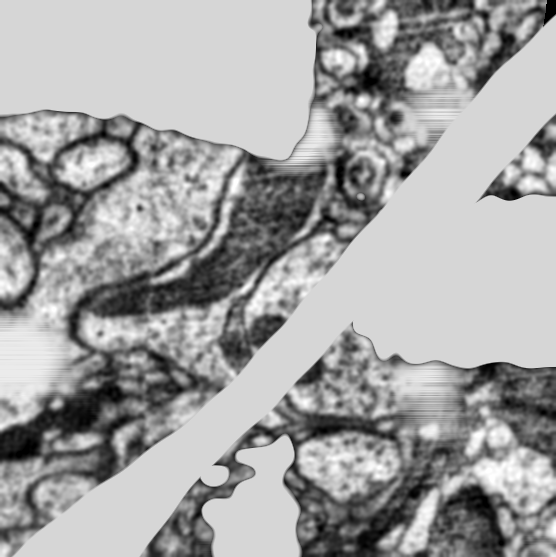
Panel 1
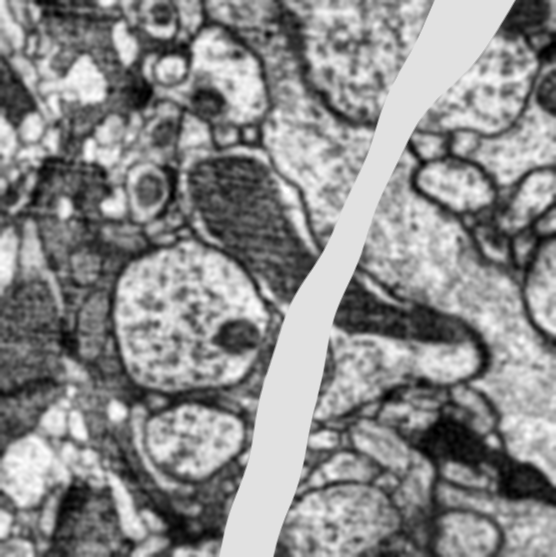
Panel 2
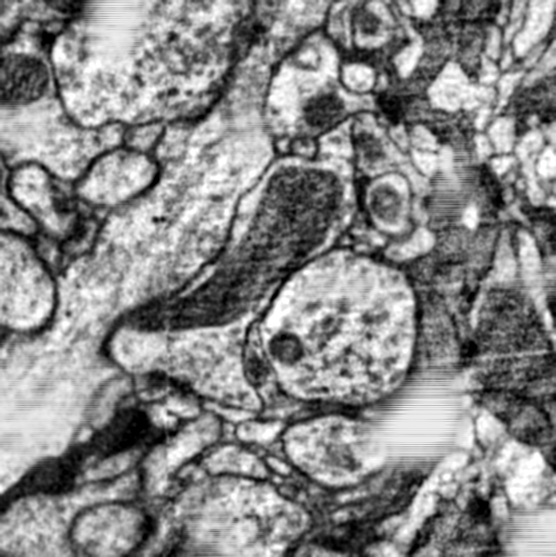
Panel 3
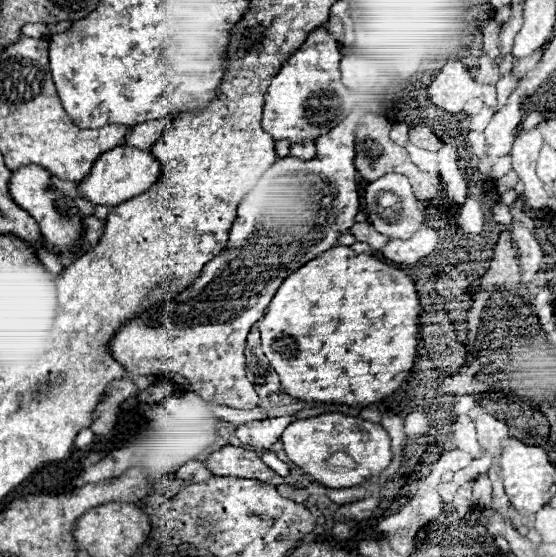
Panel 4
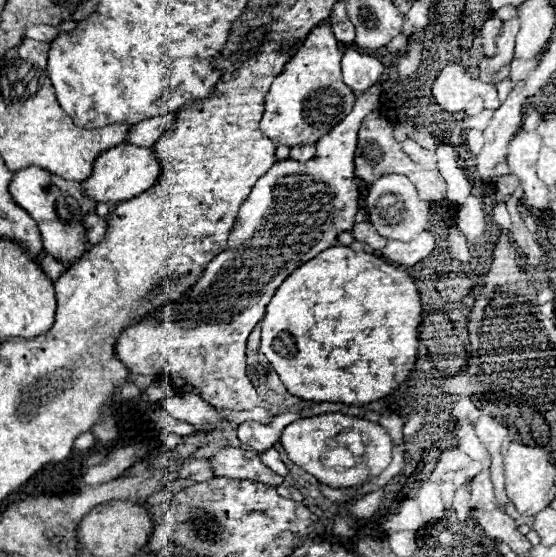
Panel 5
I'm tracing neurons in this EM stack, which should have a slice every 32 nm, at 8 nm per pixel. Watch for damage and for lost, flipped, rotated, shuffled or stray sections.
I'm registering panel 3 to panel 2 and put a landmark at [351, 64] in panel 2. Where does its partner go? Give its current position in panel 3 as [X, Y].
[189, 70]

